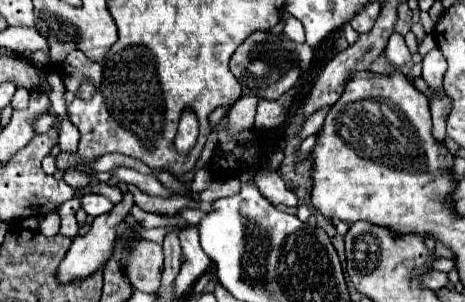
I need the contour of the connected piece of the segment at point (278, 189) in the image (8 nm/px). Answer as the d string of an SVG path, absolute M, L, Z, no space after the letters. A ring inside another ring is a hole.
M267 168L257 170L255 176L253 176L253 182L257 184L261 196L269 198L273 206L283 204L283 206L295 208L297 202L299 202L299 198L285 188L285 182L281 180L281 176L277 172L273 172L273 170L267 170Z

